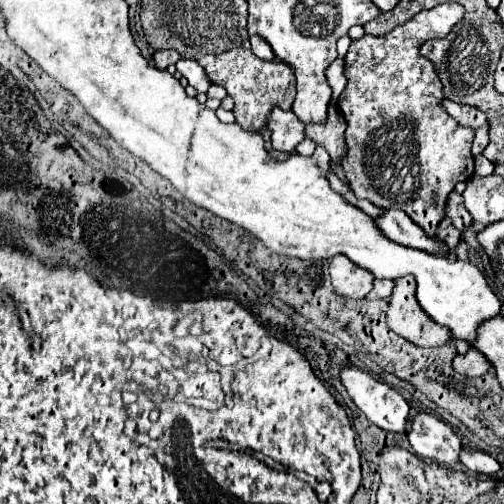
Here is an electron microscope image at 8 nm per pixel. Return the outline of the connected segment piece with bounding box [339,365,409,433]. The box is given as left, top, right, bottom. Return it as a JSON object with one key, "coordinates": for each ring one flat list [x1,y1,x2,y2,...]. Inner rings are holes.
{"coordinates":[[343,365,339,377,353,403,371,423,393,433,405,431,409,405,395,389,377,381,373,375,357,369,355,365]]}

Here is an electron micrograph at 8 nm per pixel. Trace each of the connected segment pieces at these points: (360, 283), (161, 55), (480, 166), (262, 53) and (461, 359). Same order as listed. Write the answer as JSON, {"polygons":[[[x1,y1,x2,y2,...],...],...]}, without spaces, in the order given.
{"polygons":[[[337,255,329,263,329,273,333,287,339,295,351,299,363,299,373,289,373,275,357,265,353,265,345,255]],[[155,51,153,55,153,63,157,69,167,69,169,65,175,65,181,59,181,55,177,51]],[[483,155,475,157,475,175,491,175,495,169,493,163,489,163]],[[251,37,249,41,251,41,251,51,253,51,259,59,272,60,275,57,273,50,267,45,265,39,261,39,261,37]],[[469,349,465,355,457,355,453,359,453,369,463,377,481,377,491,369,491,365,489,361,485,361,481,353,477,353,475,349]]]}

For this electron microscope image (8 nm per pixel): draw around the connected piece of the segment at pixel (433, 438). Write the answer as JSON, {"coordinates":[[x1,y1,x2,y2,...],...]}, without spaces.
{"coordinates":[[417,413,411,419,411,431,407,433,413,451,419,457,435,459,441,465,453,467,459,463,461,439,441,419,431,413]]}

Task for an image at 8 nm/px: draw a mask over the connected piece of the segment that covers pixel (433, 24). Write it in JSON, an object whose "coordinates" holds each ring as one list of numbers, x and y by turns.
{"coordinates":[[441,3,433,9,417,13,407,23,395,27,387,35,363,35,353,41,345,55,345,75,349,79,345,91,339,97,339,109,347,121,345,143,347,153,341,159,347,183,357,199,367,199,381,209,401,209,431,237,439,221,445,217,447,197,459,181,467,181,473,175,473,129,457,125,443,109,443,87,433,65,419,53,427,39,441,39,461,21,463,9,457,3]]}

